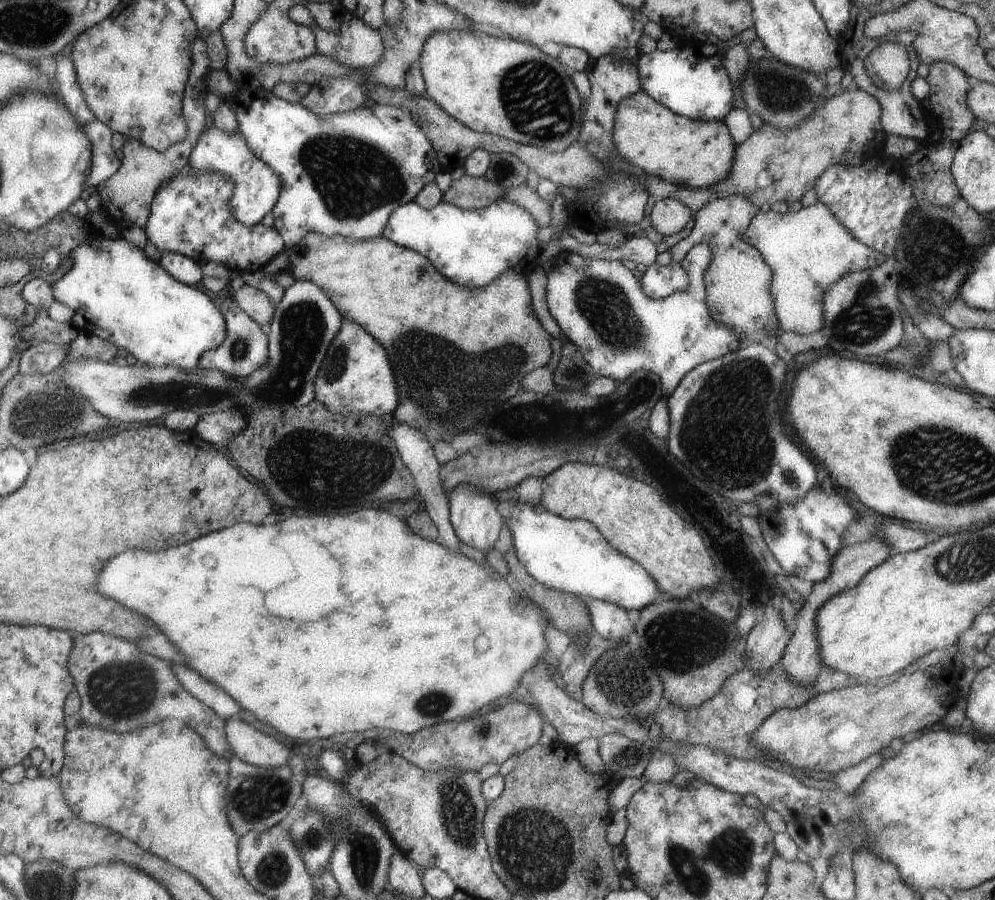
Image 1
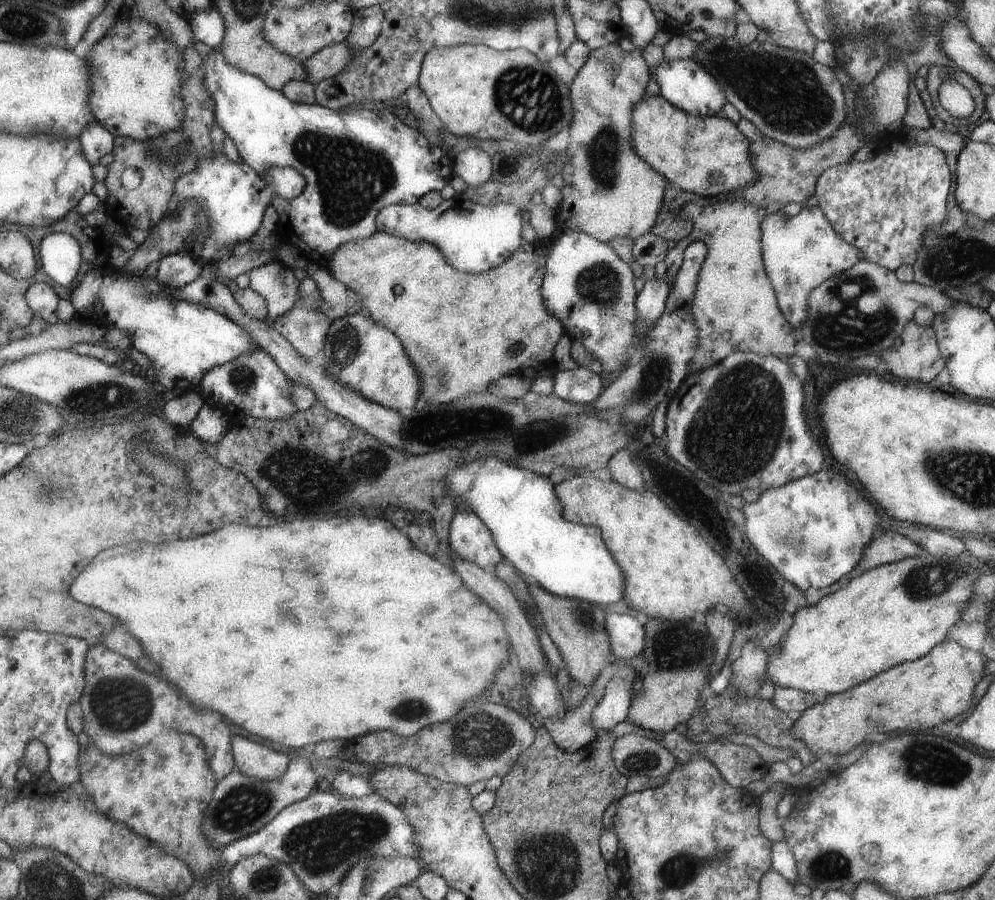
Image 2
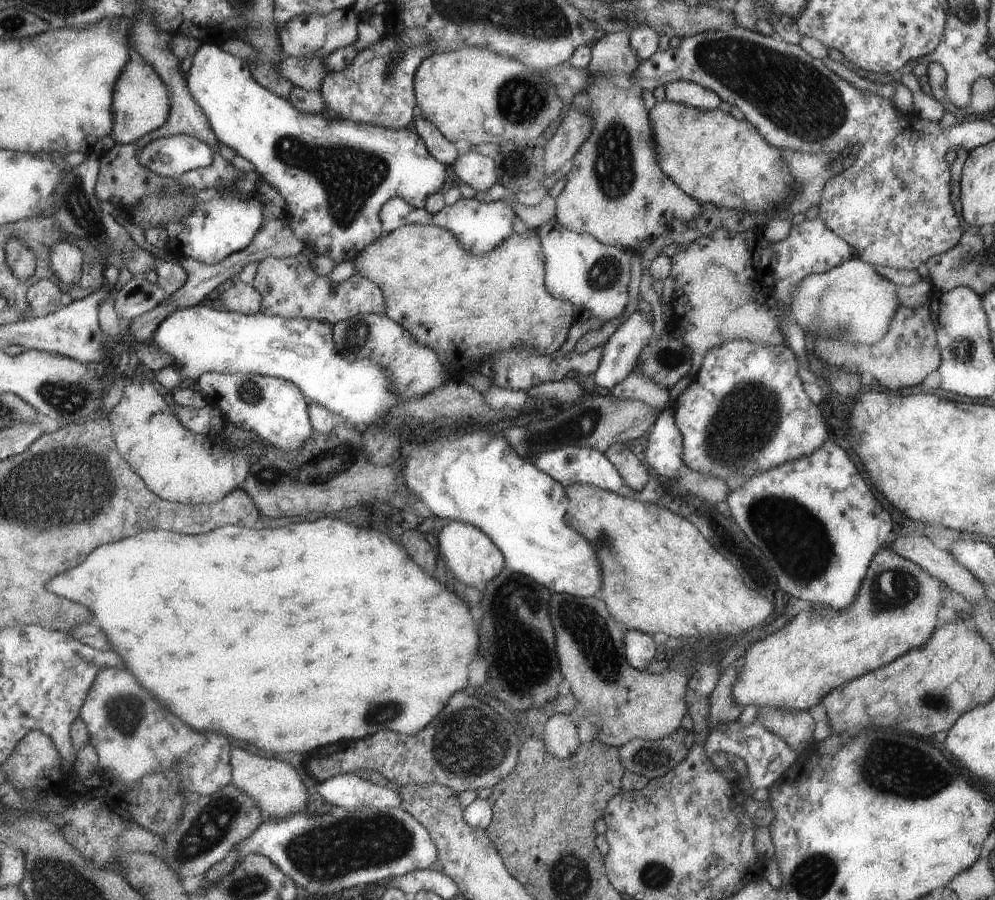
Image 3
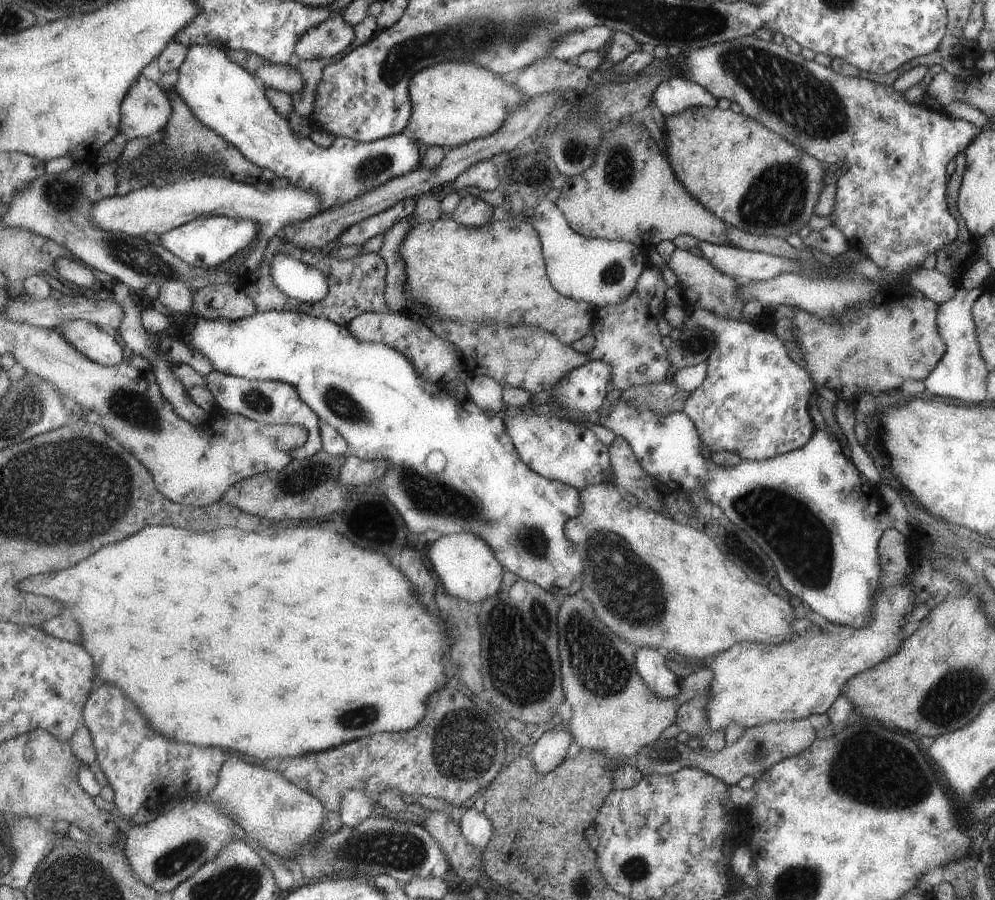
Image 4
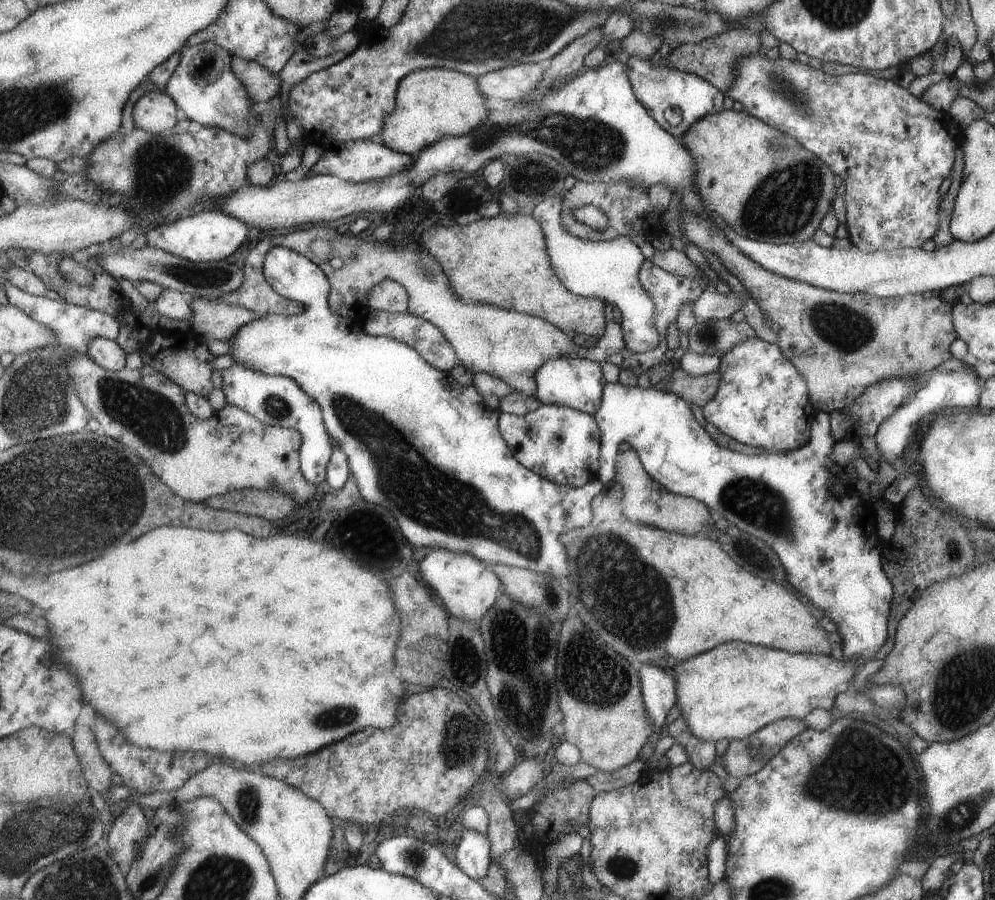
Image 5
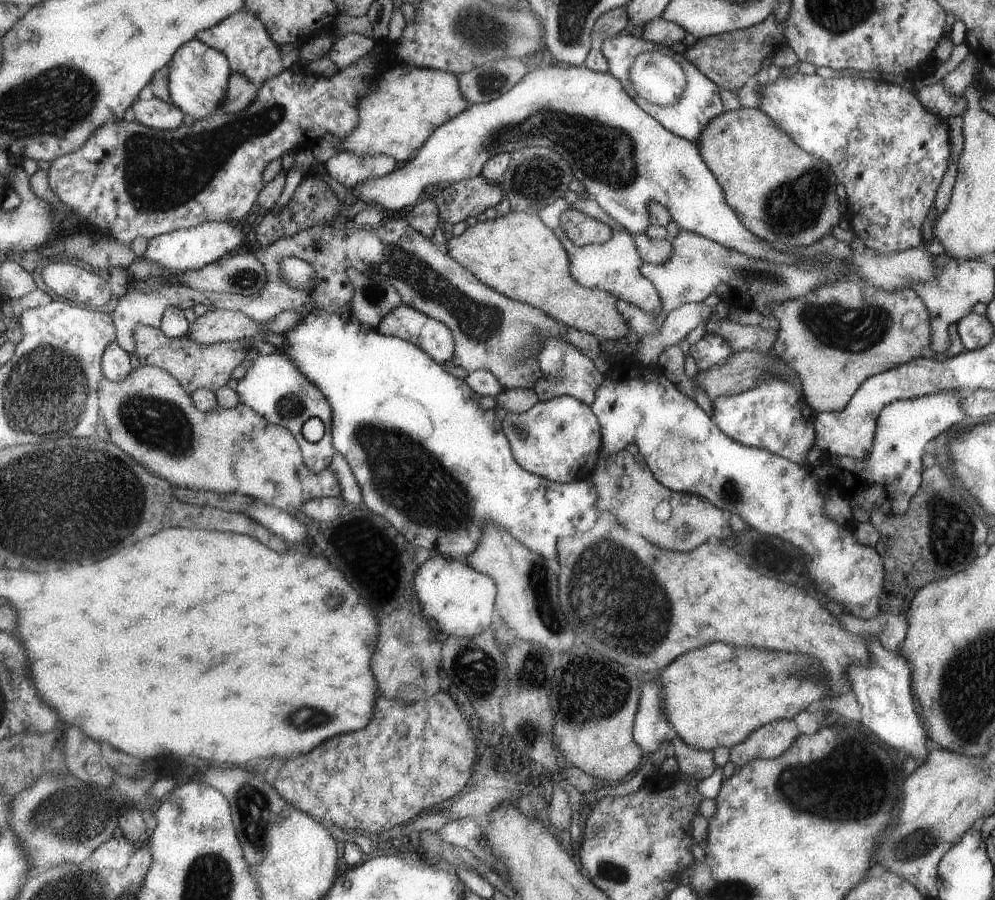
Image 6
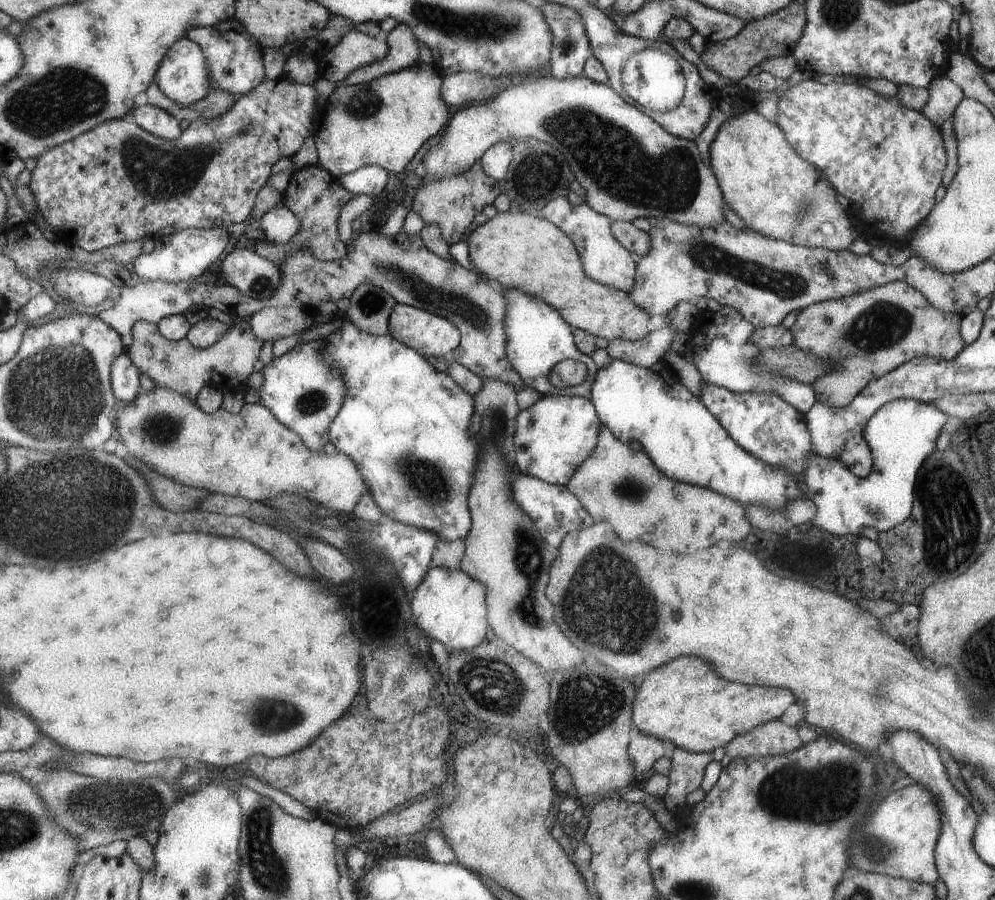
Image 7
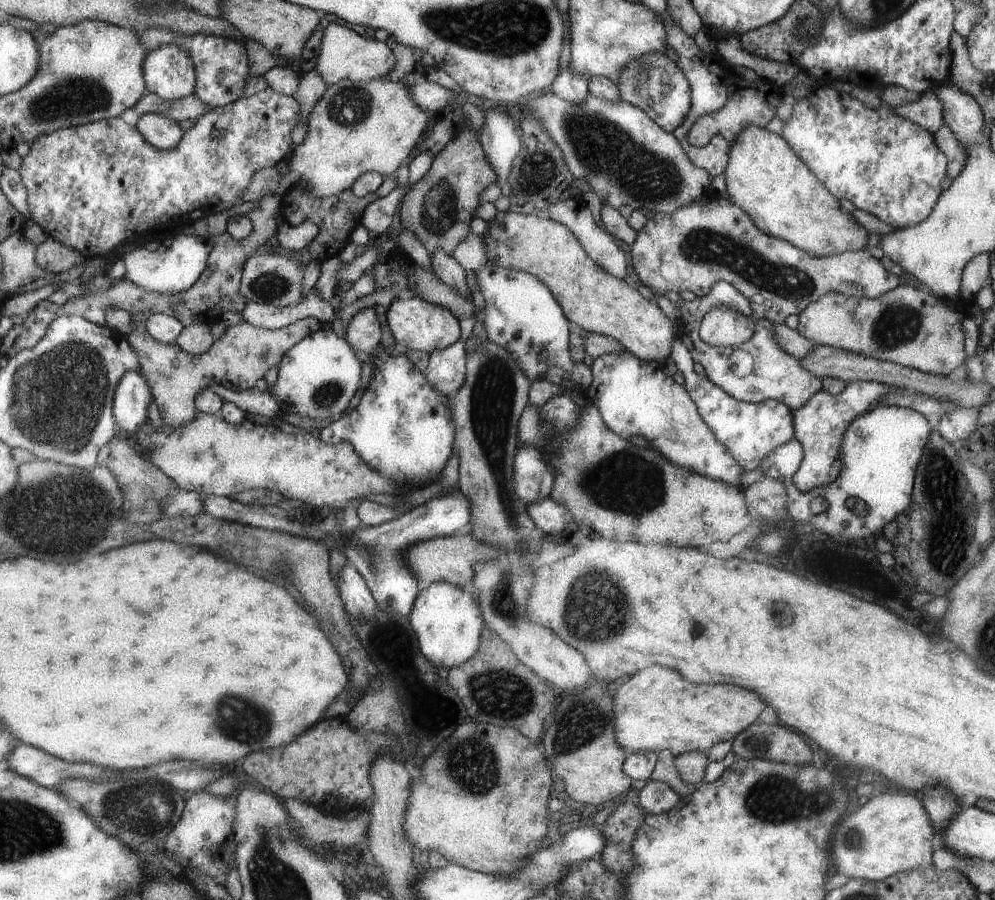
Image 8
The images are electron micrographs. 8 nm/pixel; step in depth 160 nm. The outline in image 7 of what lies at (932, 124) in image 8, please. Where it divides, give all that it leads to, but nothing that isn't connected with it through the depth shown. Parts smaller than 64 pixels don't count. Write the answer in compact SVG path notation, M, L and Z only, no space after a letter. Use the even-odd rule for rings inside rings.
M946 75L935 78L927 87L928 99L920 112L939 128L955 112L963 91Z

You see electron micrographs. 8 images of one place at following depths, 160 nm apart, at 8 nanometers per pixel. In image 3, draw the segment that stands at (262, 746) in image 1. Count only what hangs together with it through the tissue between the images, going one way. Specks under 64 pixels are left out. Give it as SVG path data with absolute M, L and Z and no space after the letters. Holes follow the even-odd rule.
M234 745L230 750L231 775L230 783L254 798L256 805L263 814L263 820L280 819L288 817L291 813L303 811L307 804L307 790L303 778L291 768L290 764L285 764L281 760L274 758L264 758L257 754L249 753L247 750L241 749Z

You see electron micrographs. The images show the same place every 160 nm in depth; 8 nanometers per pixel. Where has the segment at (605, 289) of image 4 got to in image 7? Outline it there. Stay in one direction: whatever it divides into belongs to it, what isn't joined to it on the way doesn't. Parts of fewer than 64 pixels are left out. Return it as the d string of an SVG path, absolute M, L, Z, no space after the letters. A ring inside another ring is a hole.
M566 197L547 202L539 216L559 227L576 246L580 255L584 274L595 282L628 293L635 285L636 262L640 256L625 247L613 236L612 221L607 216L596 213L584 200L578 205L569 204Z

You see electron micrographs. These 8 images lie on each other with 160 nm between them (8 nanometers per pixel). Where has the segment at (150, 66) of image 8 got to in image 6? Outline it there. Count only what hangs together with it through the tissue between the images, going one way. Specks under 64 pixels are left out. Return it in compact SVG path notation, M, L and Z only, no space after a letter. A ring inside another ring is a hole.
M195 38L181 46L169 66L170 93L175 105L195 120L219 112L227 90L227 78L231 74L228 58L220 50Z

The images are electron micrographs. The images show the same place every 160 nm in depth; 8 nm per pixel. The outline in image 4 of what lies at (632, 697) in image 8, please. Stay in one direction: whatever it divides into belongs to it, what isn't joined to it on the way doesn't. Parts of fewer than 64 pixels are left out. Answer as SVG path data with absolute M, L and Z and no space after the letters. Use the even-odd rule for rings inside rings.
M890 528L883 530L881 538L877 541L876 551L879 554L881 570L872 596L875 614L867 626L856 629L829 623L825 630L811 626L803 636L793 636L787 642L776 645L739 642L737 646L731 646L729 650L720 652L708 666L713 672L713 680L707 692L710 698L705 705L705 714L710 727L713 730L725 730L732 722L738 722L747 728L769 721L794 721L810 714L825 713L835 698L841 694L849 677L870 669L895 654L900 648L900 642L905 638L900 635L900 631L913 606L913 589L905 582L911 570L905 539L897 530Z

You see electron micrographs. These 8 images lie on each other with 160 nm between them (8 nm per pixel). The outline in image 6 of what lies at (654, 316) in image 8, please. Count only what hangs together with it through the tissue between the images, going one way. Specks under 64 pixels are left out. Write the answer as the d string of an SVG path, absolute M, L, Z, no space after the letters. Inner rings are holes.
M510 210L503 216L497 214L491 220L485 218L484 221L478 221L473 226L467 227L458 236L447 235L443 248L453 260L473 273L491 290L496 290L514 301L532 306L554 321L562 322L565 327L591 333L601 340L624 337L624 334L631 329L616 309L617 299L612 294L597 289L586 289L572 279L566 250L553 231L546 227L536 215Z

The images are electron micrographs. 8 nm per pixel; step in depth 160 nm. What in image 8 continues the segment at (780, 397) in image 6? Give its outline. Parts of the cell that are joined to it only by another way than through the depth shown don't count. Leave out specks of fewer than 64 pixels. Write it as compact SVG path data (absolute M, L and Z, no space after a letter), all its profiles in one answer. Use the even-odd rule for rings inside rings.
M676 336L672 342L670 357L676 370L684 376L683 386L696 403L701 418L708 423L712 433L719 442L733 455L745 471L753 470L764 460L764 456L774 448L794 438L795 427L792 423L792 411L785 403L773 399L765 399L756 403L738 401L728 395L720 386L713 384L707 377L697 375L693 371L693 361L689 351Z

